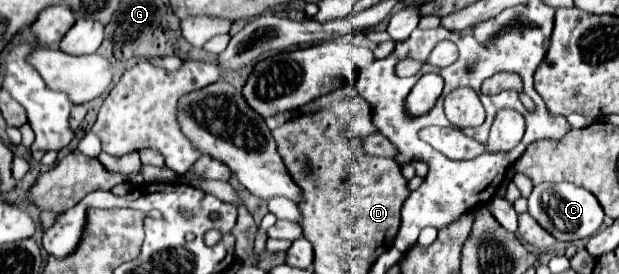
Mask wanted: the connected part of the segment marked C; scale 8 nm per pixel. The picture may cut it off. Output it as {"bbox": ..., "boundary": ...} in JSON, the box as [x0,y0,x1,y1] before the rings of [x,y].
{"bbox":[529,183,603,241],"boundary":[[[541,183],[535,185],[533,193],[529,195],[529,213],[531,217],[557,241],[575,241],[591,237],[603,225],[603,209],[593,193],[573,183]]]}

